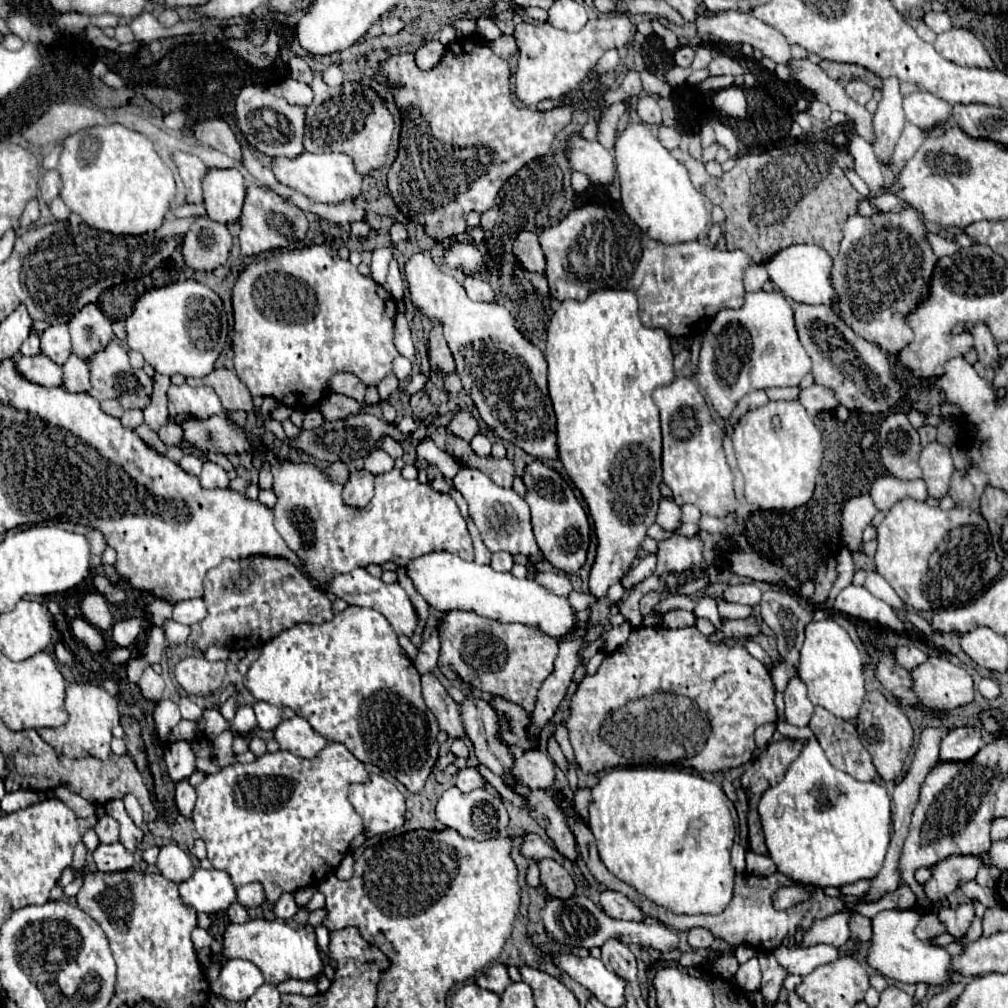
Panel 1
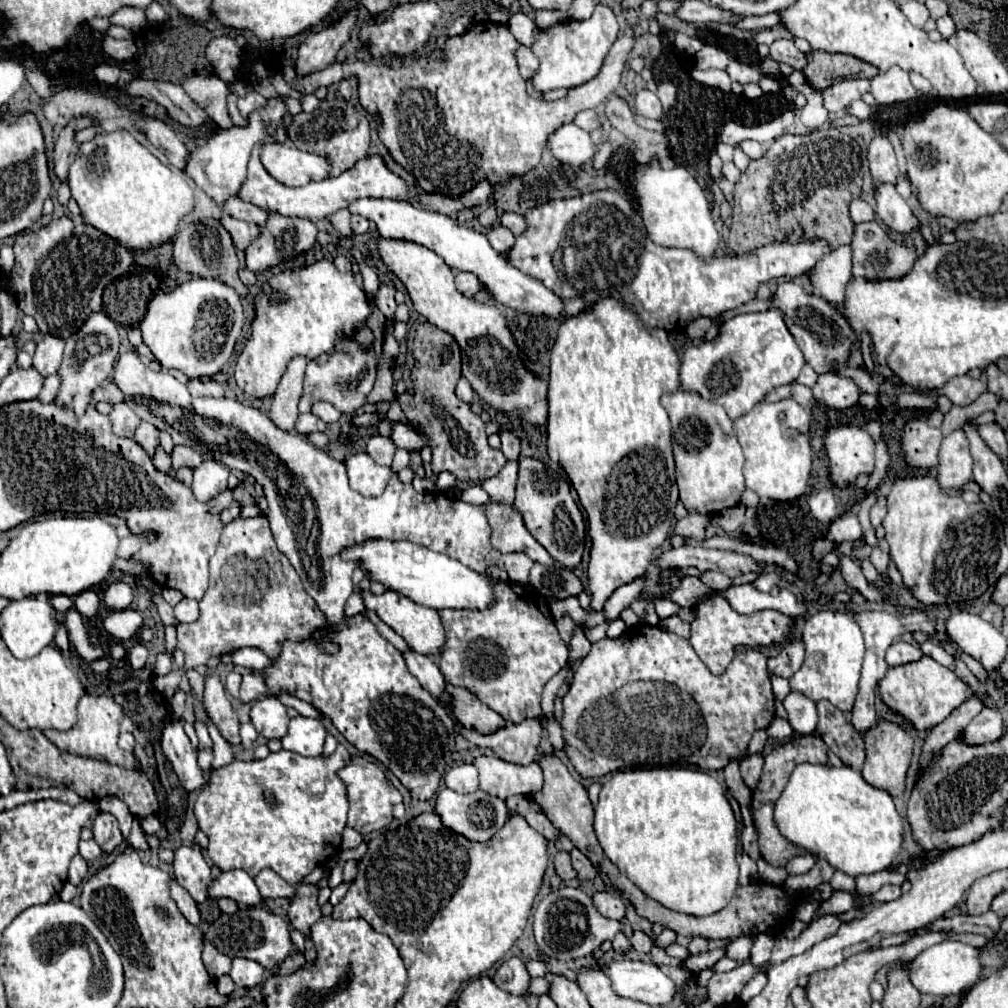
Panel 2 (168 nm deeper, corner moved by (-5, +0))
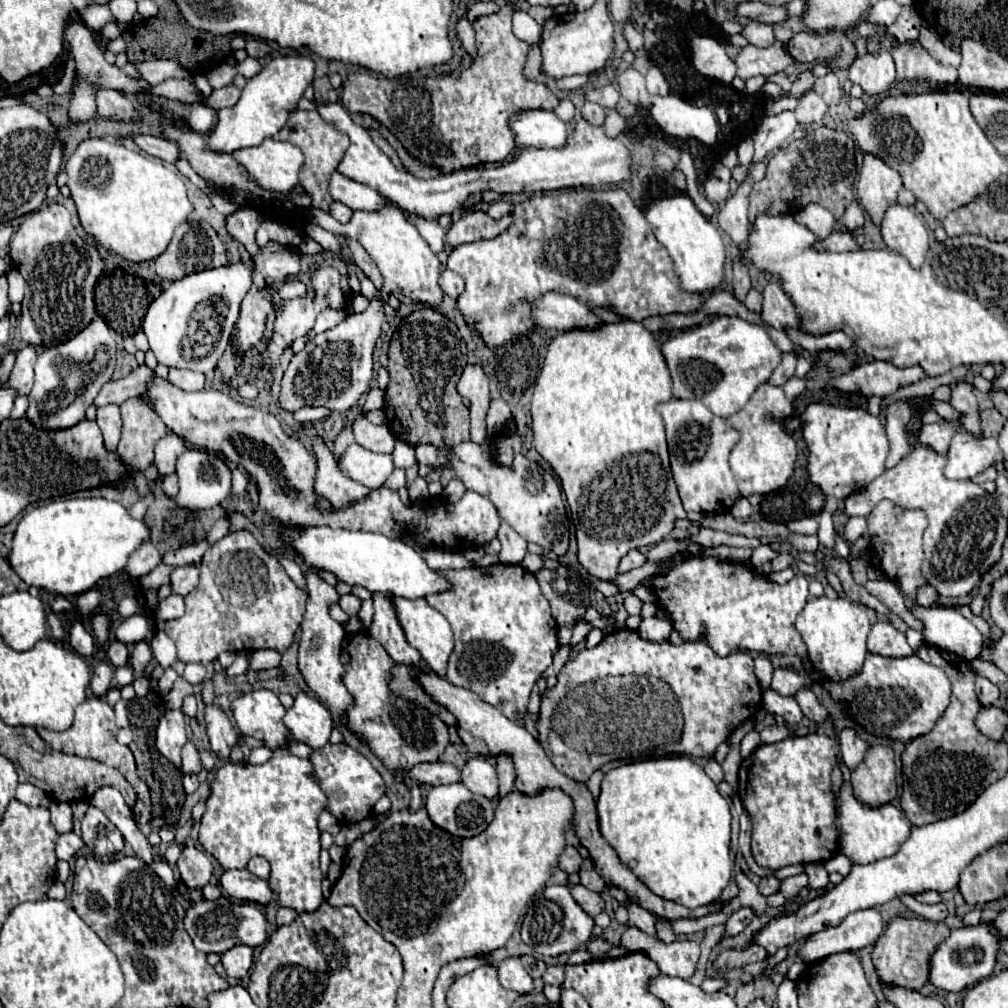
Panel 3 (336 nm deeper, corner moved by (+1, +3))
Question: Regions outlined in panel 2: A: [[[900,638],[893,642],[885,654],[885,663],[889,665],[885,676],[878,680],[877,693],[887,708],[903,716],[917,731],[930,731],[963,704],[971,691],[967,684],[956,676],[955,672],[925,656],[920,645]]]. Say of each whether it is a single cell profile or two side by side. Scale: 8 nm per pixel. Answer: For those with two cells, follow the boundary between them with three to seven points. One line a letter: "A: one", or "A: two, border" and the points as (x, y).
A: two, border (924, 655), (915, 661), (889, 667)

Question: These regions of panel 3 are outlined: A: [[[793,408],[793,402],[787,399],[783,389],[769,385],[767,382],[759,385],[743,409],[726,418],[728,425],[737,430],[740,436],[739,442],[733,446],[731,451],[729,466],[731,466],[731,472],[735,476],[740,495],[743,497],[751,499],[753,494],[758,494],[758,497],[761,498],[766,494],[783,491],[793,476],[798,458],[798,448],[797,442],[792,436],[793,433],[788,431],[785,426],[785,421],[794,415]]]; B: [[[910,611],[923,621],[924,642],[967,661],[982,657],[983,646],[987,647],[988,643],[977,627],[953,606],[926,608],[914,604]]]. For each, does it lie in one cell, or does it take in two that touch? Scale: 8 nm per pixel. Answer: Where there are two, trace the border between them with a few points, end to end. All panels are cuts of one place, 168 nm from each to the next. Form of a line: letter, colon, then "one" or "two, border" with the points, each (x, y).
A: one
B: one

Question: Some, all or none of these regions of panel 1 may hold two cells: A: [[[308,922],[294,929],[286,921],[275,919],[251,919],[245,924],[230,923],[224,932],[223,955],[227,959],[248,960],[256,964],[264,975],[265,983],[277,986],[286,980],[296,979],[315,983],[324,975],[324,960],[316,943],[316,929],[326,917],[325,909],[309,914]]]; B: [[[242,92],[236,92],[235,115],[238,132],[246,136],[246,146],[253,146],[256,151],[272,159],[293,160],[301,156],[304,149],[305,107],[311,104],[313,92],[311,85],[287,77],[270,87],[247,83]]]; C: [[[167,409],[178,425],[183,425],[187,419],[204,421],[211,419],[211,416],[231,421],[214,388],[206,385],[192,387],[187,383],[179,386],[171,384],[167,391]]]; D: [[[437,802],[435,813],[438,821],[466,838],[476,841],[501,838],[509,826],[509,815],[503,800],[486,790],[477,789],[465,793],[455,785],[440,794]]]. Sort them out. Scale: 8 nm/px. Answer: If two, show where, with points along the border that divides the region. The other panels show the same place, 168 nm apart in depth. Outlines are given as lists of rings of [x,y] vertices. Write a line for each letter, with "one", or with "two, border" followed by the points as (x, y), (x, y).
A: one
B: two, border (270, 87), (272, 92), (291, 103), (305, 106)
C: one
D: one

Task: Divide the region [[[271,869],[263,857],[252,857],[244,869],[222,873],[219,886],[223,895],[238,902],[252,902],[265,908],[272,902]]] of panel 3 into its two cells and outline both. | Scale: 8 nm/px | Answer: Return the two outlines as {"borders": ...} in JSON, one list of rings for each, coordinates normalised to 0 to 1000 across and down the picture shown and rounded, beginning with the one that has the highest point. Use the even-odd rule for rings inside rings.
{"borders":[[[[250,850],[244,858],[244,862],[254,870],[261,871],[262,874],[269,874],[270,865],[267,856],[261,850]]],[[[244,861],[227,862],[220,866],[217,879],[221,888],[236,895],[250,895],[263,901],[270,895],[269,874],[254,870]]]]}

